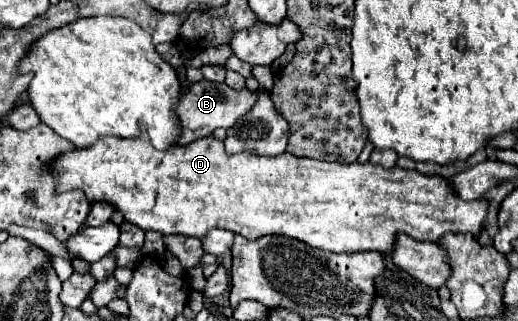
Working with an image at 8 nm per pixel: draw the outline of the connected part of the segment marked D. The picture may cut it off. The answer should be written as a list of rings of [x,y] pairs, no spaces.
[[[213,135],[203,137],[199,141],[193,141],[189,145],[181,145],[179,149],[169,149],[167,153],[155,149],[149,141],[127,141],[121,137],[101,137],[95,145],[91,145],[91,149],[75,149],[71,153],[65,153],[63,157],[59,157],[59,161],[53,161],[53,171],[59,177],[59,185],[57,191],[71,191],[71,189],[83,189],[89,201],[107,201],[113,203],[123,215],[125,221],[145,229],[145,231],[159,231],[161,235],[189,235],[189,237],[199,237],[203,239],[211,229],[229,229],[237,235],[243,235],[251,241],[265,237],[265,235],[285,235],[285,237],[293,237],[299,239],[311,247],[317,249],[325,249],[325,251],[333,251],[333,253],[357,253],[357,251],[381,251],[381,253],[391,253],[397,241],[397,233],[407,233],[415,239],[421,241],[433,241],[439,243],[443,239],[445,233],[471,233],[475,239],[479,239],[481,231],[485,229],[485,219],[487,219],[487,209],[489,209],[489,201],[487,199],[475,199],[475,201],[463,201],[451,187],[451,183],[441,177],[441,175],[423,175],[417,171],[407,171],[401,167],[391,167],[385,169],[381,165],[373,165],[373,163],[347,163],[347,165],[339,165],[339,163],[329,163],[329,161],[317,161],[317,159],[301,159],[295,157],[291,153],[281,153],[277,157],[259,157],[259,155],[251,155],[251,153],[237,153],[237,155],[227,155],[225,153],[225,145],[223,141],[215,139]]]

